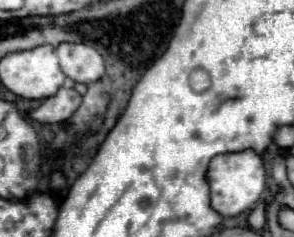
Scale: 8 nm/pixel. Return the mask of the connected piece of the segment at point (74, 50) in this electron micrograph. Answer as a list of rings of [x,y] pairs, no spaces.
[[[59,44],[57,54],[61,70],[75,82],[89,84],[99,80],[105,72],[101,54],[87,44]]]

